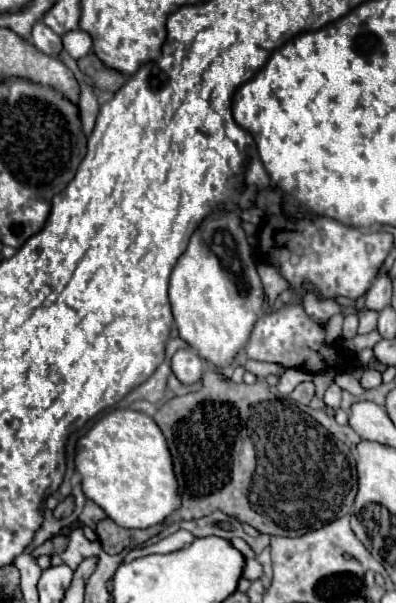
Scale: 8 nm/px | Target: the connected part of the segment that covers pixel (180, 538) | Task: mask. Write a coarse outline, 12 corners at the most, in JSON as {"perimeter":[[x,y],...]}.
{"perimeter":[[177,530],[141,550],[131,550],[125,562],[143,554],[167,554],[193,542],[193,534]]}

